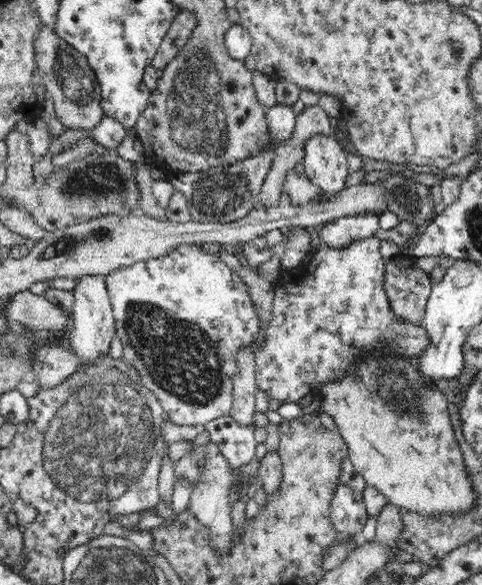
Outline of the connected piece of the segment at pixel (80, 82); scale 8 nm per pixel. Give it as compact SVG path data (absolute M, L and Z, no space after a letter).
M43 25L35 43L37 51L38 72L43 76L46 93L52 99L56 117L66 129L89 131L103 119L102 87L95 75L95 70L87 61L87 56L77 51L71 44L53 29Z

